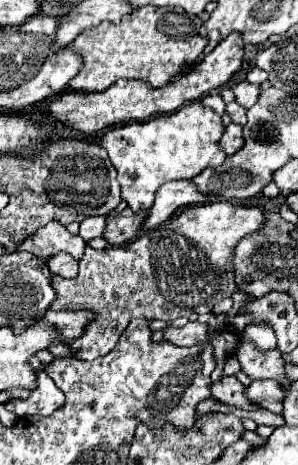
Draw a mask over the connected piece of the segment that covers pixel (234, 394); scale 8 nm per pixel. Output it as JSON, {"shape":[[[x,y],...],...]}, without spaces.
{"shape":[[[225,376],[219,382],[211,384],[211,398],[221,404],[233,404],[245,410],[257,410],[259,406],[251,406],[251,402],[243,398],[243,390],[245,386],[235,376]]]}

